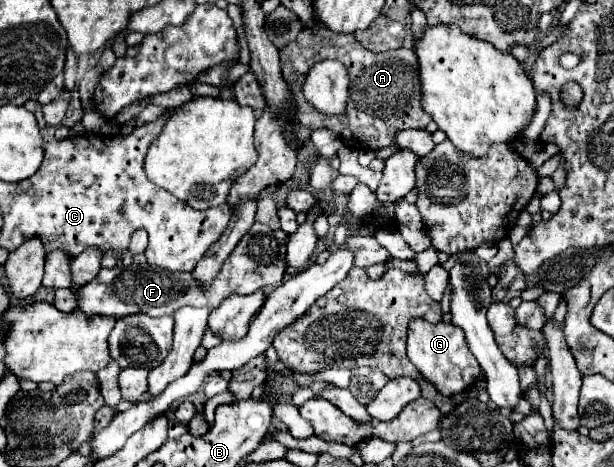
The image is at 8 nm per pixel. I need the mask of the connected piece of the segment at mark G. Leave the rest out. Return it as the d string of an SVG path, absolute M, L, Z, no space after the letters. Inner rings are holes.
M412 318L408 328L408 358L422 372L422 376L430 380L446 396L464 392L482 374L480 366L476 364L476 358L472 356L472 352L468 352L464 330L454 326L452 322L432 324L424 318Z

